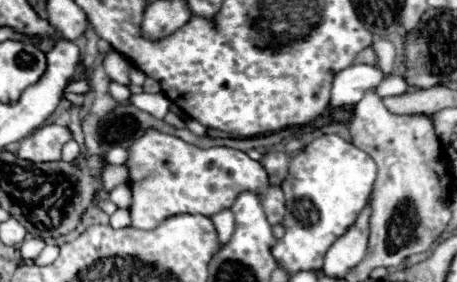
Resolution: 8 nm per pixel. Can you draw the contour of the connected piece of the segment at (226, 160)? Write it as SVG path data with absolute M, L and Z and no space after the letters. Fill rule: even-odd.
M148 128L144 136L134 140L134 144L128 148L128 160L124 162L124 166L130 174L130 218L134 228L156 228L162 220L174 214L202 214L212 218L214 214L230 208L238 194L250 190L260 196L270 224L280 224L286 214L282 188L270 184L268 172L262 162L252 160L246 152L236 148L198 148L176 136ZM250 176L256 180L256 184L252 188L246 188L246 184L250 184Z

